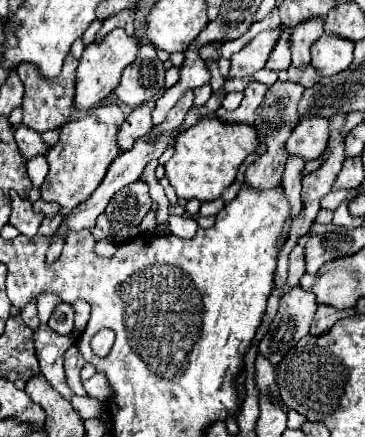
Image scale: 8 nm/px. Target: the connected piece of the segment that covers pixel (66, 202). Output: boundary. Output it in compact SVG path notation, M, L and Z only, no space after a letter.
M102 103L94 107L92 113L86 117L66 123L60 127L60 139L58 143L48 149L46 161L50 165L50 171L42 183L42 197L46 201L60 203L60 213L66 215L76 205L84 203L96 187L102 183L104 173L108 171L108 165L120 155L120 147L116 141L118 129L124 123L124 109L118 103Z

